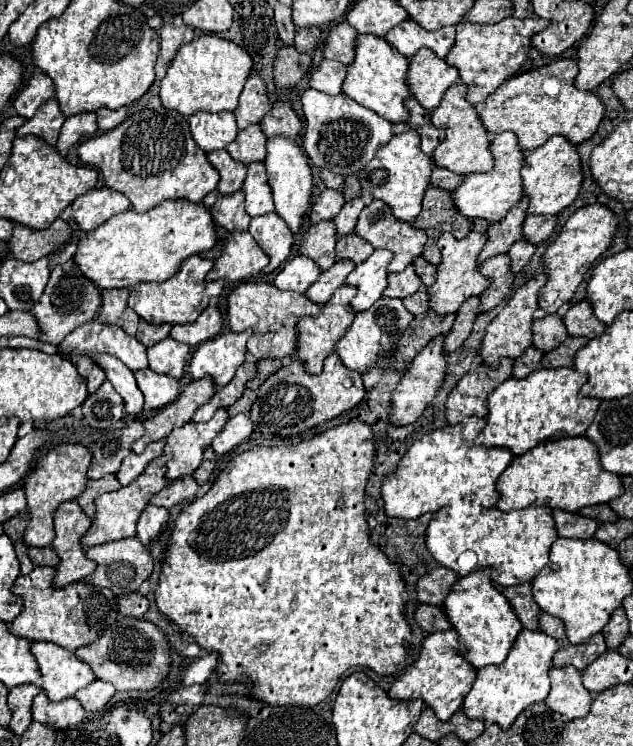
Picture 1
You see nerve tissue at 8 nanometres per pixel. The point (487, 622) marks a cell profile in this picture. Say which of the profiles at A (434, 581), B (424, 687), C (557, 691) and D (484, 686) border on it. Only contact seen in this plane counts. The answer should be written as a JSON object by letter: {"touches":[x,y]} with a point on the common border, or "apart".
{"A":{"touches":[449,591]},"B":{"touches":[464,649]},"C":"apart","D":{"touches":[507,653]}}

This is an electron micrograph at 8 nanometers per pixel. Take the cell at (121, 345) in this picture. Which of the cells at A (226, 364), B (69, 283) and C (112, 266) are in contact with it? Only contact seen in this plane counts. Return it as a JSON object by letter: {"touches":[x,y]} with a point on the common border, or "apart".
{"A":"apart","B":{"touches":[76,328]},"C":"apart"}

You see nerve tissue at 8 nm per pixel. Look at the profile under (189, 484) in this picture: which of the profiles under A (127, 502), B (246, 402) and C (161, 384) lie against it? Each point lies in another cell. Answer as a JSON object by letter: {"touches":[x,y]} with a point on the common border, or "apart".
{"A":{"touches":[157,492]},"B":"apart","C":"apart"}

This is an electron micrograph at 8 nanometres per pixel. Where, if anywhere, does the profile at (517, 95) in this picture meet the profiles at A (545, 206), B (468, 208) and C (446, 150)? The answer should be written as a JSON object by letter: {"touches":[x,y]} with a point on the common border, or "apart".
{"A":{"touches":[552,136]},"B":{"touches":[516,135]},"C":{"touches":[483,123]}}

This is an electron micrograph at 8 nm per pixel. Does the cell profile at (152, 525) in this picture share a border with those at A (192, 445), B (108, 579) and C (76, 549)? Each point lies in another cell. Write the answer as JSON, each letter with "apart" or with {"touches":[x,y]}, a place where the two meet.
{"A":"apart","B":{"touches":[141,541]},"C":"apart"}

